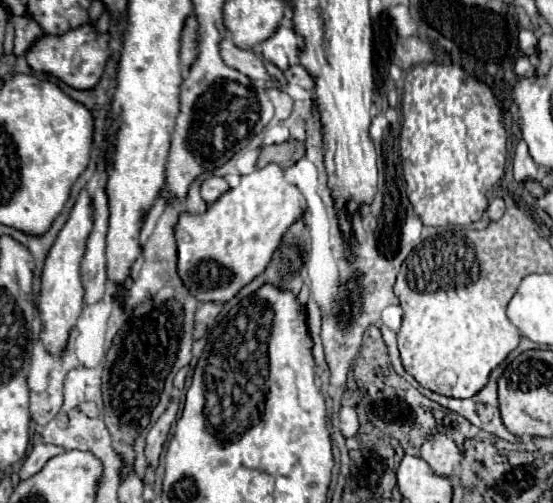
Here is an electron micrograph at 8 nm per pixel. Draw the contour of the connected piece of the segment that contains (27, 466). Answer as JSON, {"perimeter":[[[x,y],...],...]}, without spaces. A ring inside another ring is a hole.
{"perimeter":[[[46,442],[36,444],[36,446],[32,448],[30,456],[26,458],[26,462],[22,464],[18,476],[20,476],[20,478],[30,478],[30,476],[34,476],[36,472],[40,472],[40,468],[42,468],[52,456],[62,454],[62,452],[64,452],[64,448],[60,448],[58,444],[46,444]]]}

